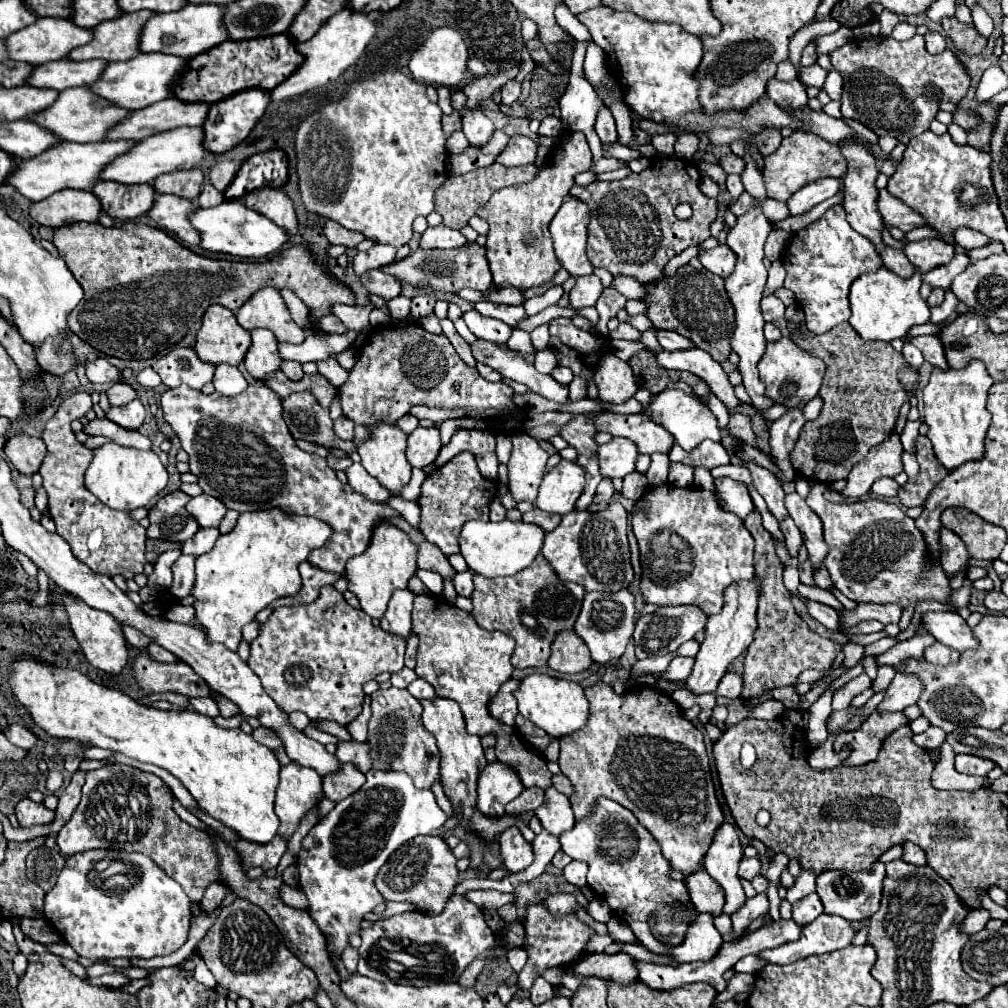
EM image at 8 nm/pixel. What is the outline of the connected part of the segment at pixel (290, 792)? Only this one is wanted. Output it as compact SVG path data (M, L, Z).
M297 762L281 766L281 780L275 800L275 814L281 820L279 834L289 838L303 814L309 812L321 798L321 776L315 770L307 766L303 768Z

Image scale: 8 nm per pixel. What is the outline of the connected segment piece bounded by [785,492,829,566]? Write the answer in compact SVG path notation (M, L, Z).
M797 492L785 496L785 506L789 510L789 516L795 520L797 528L801 530L803 542L809 550L811 566L817 566L819 562L823 562L823 558L829 550L823 540L823 528L821 528L823 524L819 522L819 516L807 506L807 502Z

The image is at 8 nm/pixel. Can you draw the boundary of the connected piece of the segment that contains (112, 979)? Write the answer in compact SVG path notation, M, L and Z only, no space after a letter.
M104 974L100 977L88 977L86 981L93 986L109 986L114 989L128 984L131 979L121 974Z

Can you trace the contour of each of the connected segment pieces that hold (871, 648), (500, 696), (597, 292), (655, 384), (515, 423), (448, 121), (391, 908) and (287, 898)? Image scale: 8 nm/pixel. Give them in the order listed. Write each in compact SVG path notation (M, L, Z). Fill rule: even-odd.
M885 636L885 638L881 638L881 640L877 640L877 642L869 644L869 646L865 646L865 654L875 654L875 656L879 656L879 654L887 652L895 642L897 642L895 636Z
M509 680L505 682L499 692L491 698L489 702L489 712L493 718L499 718L503 724L507 726L513 726L515 724L515 716L519 714L517 710L517 702L515 702L515 696L513 696L513 690L519 688L519 680Z
M595 274L581 276L581 278L577 278L575 288L569 292L569 306L573 310L585 308L585 306L595 306L601 294L603 294L603 286Z
M639 352L639 354L631 356L629 366L633 368L639 388L665 390L665 386L671 380L681 380L681 382L687 382L693 388L695 396L699 396L701 400L705 400L705 396L707 396L709 386L701 378L695 378L695 374L687 374L687 372L679 372L679 370L659 368L659 364L655 362L655 354L651 354L651 352Z
M409 322L403 330L397 328L377 328L371 332L369 342L359 350L359 360L353 366L349 380L339 388L341 406L349 420L355 424L373 424L377 420L395 422L411 406L425 404L429 408L447 408L447 410L467 410L463 418L483 420L481 414L489 408L505 414L499 420L487 420L485 430L455 430L451 442L441 448L435 466L445 466L451 458L461 452L471 452L477 458L479 472L487 480L497 480L497 456L495 456L495 438L499 432L519 434L523 432L527 412L513 402L513 388L501 382L487 382L481 378L477 368L465 364L447 336L435 336L423 330L417 322Z
M453 110L453 114L443 115L443 132L449 138L455 130L463 128L463 118L461 118L461 110Z
M389 902L387 910L383 912L383 918L395 916L395 914L401 914L401 912L407 912L407 910L415 910L415 906L411 906L411 902Z
M283 884L283 888L279 890L279 898L281 898L287 906L293 906L293 908L301 908L301 910L307 910L307 908L309 908L303 890L297 888L297 886Z

